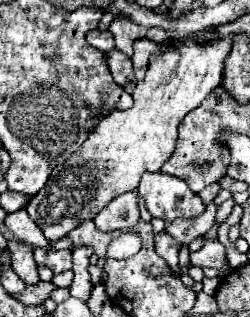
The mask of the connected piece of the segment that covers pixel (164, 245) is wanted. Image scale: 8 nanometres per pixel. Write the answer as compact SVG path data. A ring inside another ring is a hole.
M166 232L158 234L158 236L154 238L154 242L156 242L156 252L168 262L168 266L172 268L172 272L176 272L178 276L182 276L180 266L178 266L178 252L180 252L180 246L178 246L172 238L168 238Z

